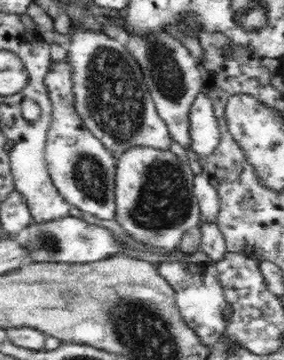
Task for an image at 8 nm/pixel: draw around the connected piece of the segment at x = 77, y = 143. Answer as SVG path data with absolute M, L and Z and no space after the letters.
M70 57L62 60L51 60L48 72L44 77L53 114L45 140L45 157L48 172L57 190L70 204L83 212L89 212L97 218L110 220L115 213L115 170L117 159L102 143L102 139L94 136L84 123L84 119L76 111L74 99L74 67Z

